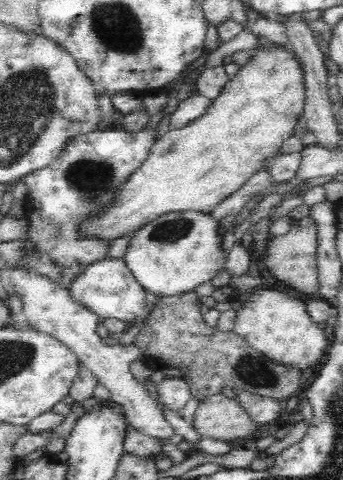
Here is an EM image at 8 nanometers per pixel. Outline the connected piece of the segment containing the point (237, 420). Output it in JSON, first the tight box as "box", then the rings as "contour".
{"box":[192,392,257,443],"contour":[[[222,392],[199,402],[193,414],[192,427],[199,438],[228,443],[245,438],[257,429],[244,408]]]}

